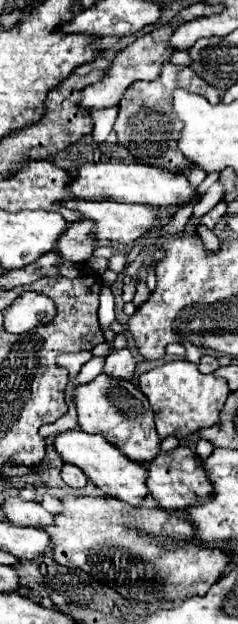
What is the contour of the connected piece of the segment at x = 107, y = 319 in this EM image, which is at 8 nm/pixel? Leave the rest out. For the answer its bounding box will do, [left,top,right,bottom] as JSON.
[99,284,115,346]

